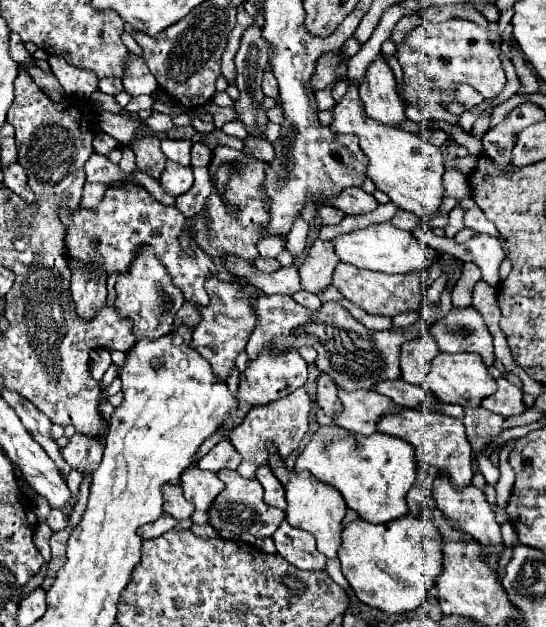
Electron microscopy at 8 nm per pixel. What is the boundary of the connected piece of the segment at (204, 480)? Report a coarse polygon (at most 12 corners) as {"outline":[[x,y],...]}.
{"outline":[[197,468],[181,474],[185,498],[195,506],[191,520],[205,524],[223,490],[215,474]]}

